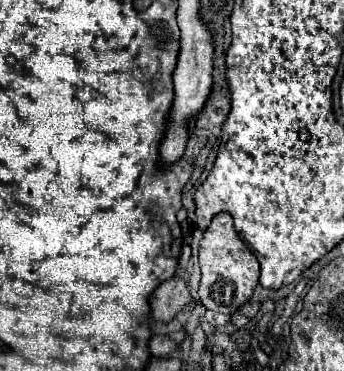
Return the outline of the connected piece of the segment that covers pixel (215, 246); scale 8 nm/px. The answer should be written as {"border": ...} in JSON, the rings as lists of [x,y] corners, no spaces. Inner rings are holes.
{"border":[[[219,212],[205,230],[199,242],[199,266],[201,266],[199,298],[207,310],[223,314],[233,314],[239,306],[243,306],[251,298],[253,288],[257,286],[259,280],[257,256],[239,238],[233,226],[233,218],[227,212]]]}

